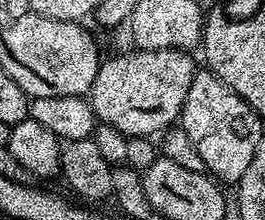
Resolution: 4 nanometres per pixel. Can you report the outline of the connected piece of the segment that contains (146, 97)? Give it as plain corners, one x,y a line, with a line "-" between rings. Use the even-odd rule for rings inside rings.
130,49
127,55
118,55
107,63
105,60
99,66
96,81
88,96
95,120
120,129
120,133
127,137
132,135
154,137
165,132
171,125
179,122
184,97
188,97
188,85
192,85
192,77
196,70
192,56
190,51
176,49
156,49
155,51

